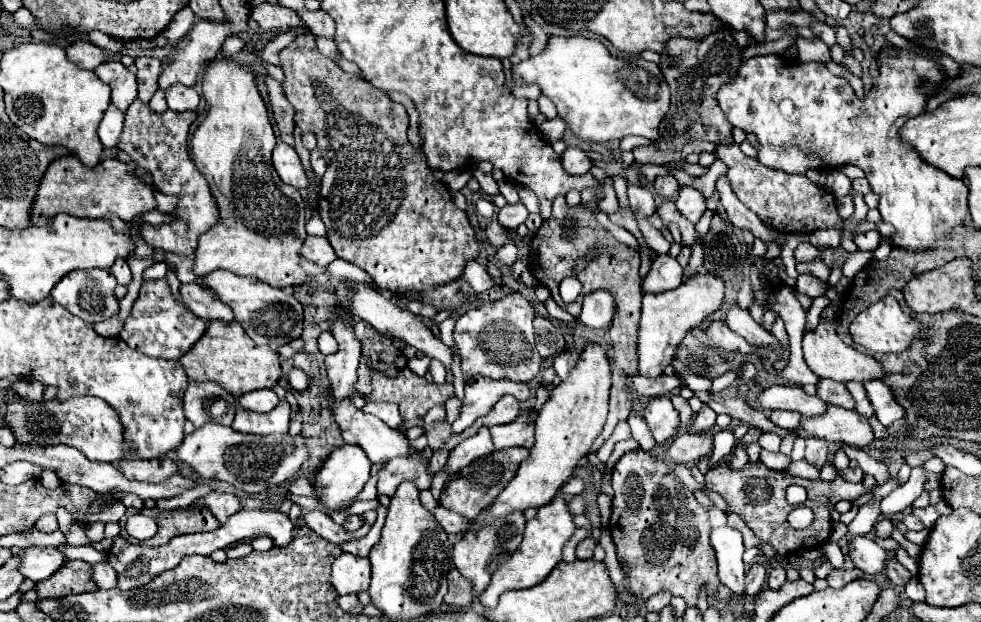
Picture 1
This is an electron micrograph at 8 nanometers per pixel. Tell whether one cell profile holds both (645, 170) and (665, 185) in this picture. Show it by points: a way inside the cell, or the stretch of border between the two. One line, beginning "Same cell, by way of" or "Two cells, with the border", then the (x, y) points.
Two cells, with the border (652, 186), (654, 180), (656, 180), (658, 176), (666, 176), (666, 174), (671, 173)

